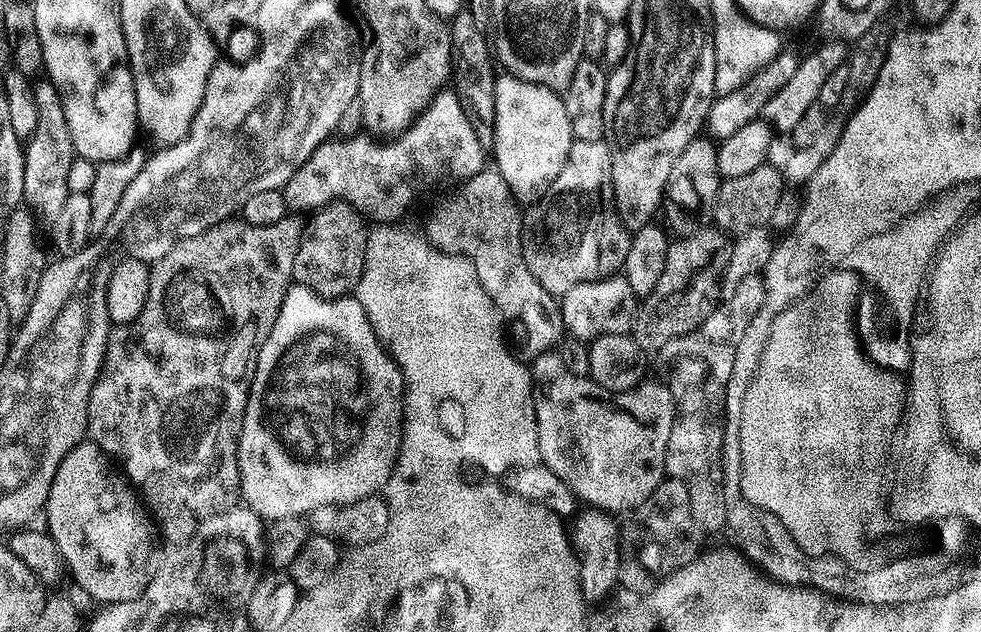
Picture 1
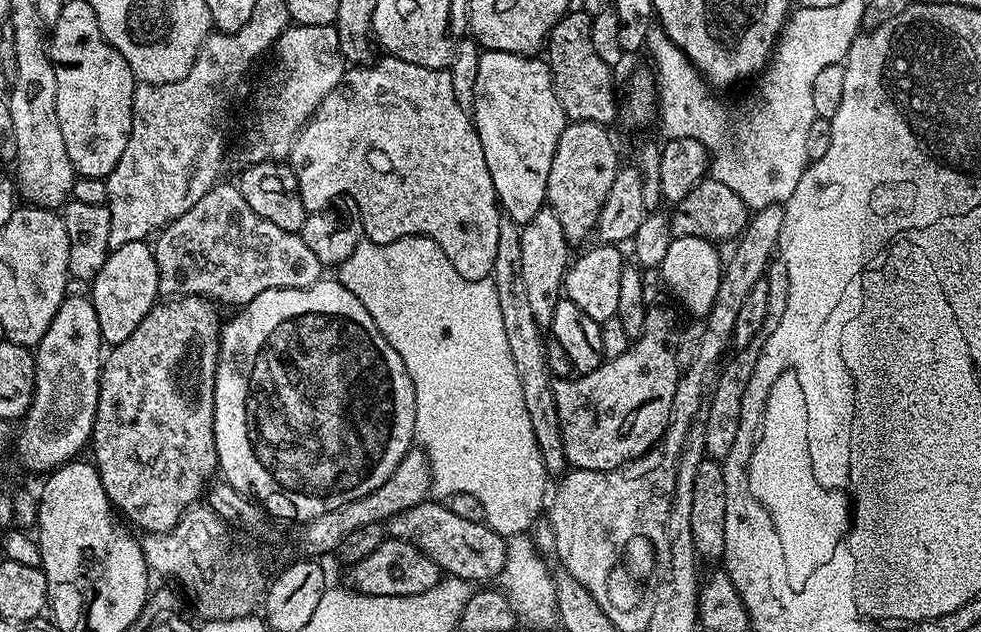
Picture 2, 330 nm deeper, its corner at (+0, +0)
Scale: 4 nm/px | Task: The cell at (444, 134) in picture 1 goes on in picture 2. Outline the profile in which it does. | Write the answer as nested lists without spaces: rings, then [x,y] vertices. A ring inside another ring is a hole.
[[[385,55],[367,66],[352,66],[344,73],[344,79],[318,106],[316,111],[304,129],[298,133],[292,143],[290,163],[296,172],[300,193],[304,199],[304,208],[308,212],[322,212],[329,206],[328,200],[335,196],[349,196],[356,203],[358,219],[364,227],[364,236],[373,240],[375,244],[389,244],[395,240],[401,240],[407,236],[429,236],[450,258],[454,270],[462,274],[467,280],[487,280],[491,277],[494,258],[498,254],[498,226],[502,219],[500,201],[496,199],[494,182],[490,178],[490,170],[486,166],[486,154],[482,150],[482,142],[476,133],[476,126],[472,123],[469,109],[464,108],[455,96],[454,84],[451,82],[451,74],[442,68],[427,68],[426,66],[414,66],[414,62],[399,60],[397,56]]]

